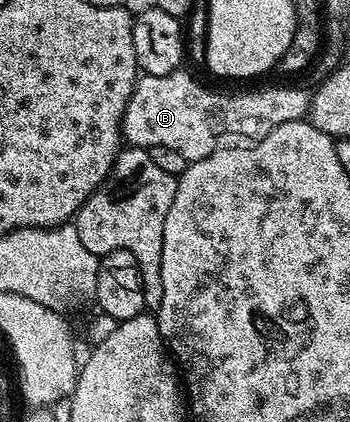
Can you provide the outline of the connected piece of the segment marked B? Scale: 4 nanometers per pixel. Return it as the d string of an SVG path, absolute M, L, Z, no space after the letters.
M180 69L168 75L143 75L135 84L135 92L123 114L123 137L130 146L177 149L181 157L194 161L220 151L222 147L228 146L229 141L254 141L269 137L277 125L302 119L311 110L311 95L299 87L267 87L264 91L239 91L236 95L226 95L223 91L210 91L202 87L185 72Z

